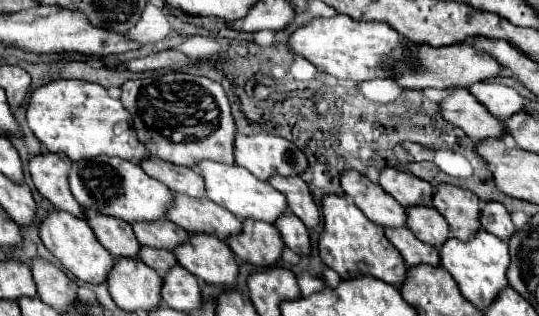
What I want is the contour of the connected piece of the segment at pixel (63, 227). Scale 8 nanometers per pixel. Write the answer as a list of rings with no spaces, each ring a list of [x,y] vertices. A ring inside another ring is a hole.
[[[54,210],[40,224],[40,238],[44,246],[62,262],[62,266],[70,270],[78,280],[88,284],[106,284],[106,276],[110,274],[110,268],[116,262],[116,258],[98,242],[86,220],[80,220],[68,212]]]

